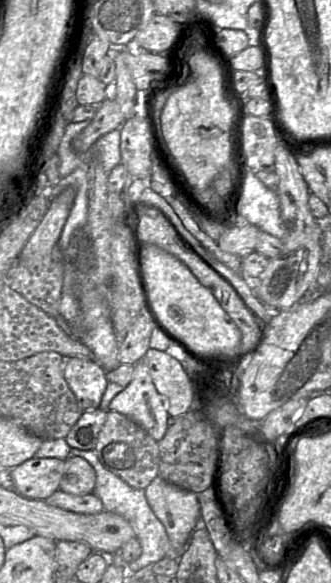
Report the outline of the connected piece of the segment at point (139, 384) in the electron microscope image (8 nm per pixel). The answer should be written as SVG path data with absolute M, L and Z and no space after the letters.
M145 359L134 365L131 382L112 399L108 410L129 417L157 442L164 437L168 429L168 402L157 391Z

